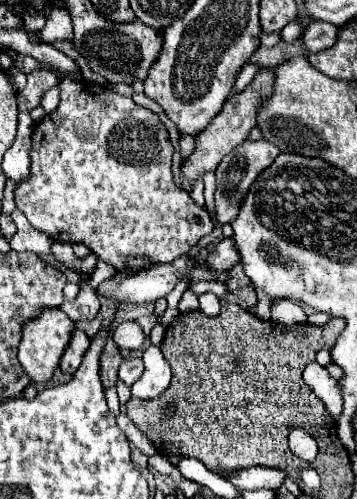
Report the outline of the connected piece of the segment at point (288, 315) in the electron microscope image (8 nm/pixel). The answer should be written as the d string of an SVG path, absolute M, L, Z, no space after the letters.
M276 300L274 304L270 304L270 314L272 314L272 320L280 324L306 322L306 314L292 300Z

